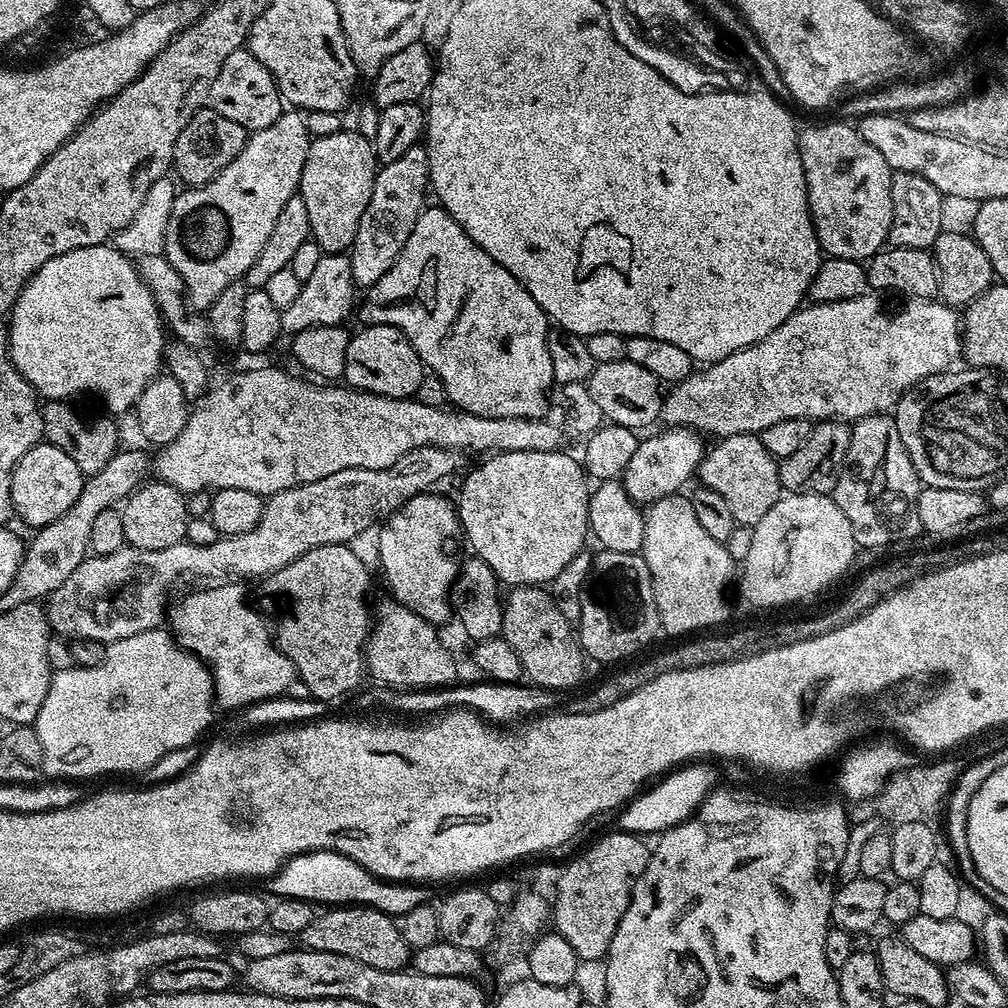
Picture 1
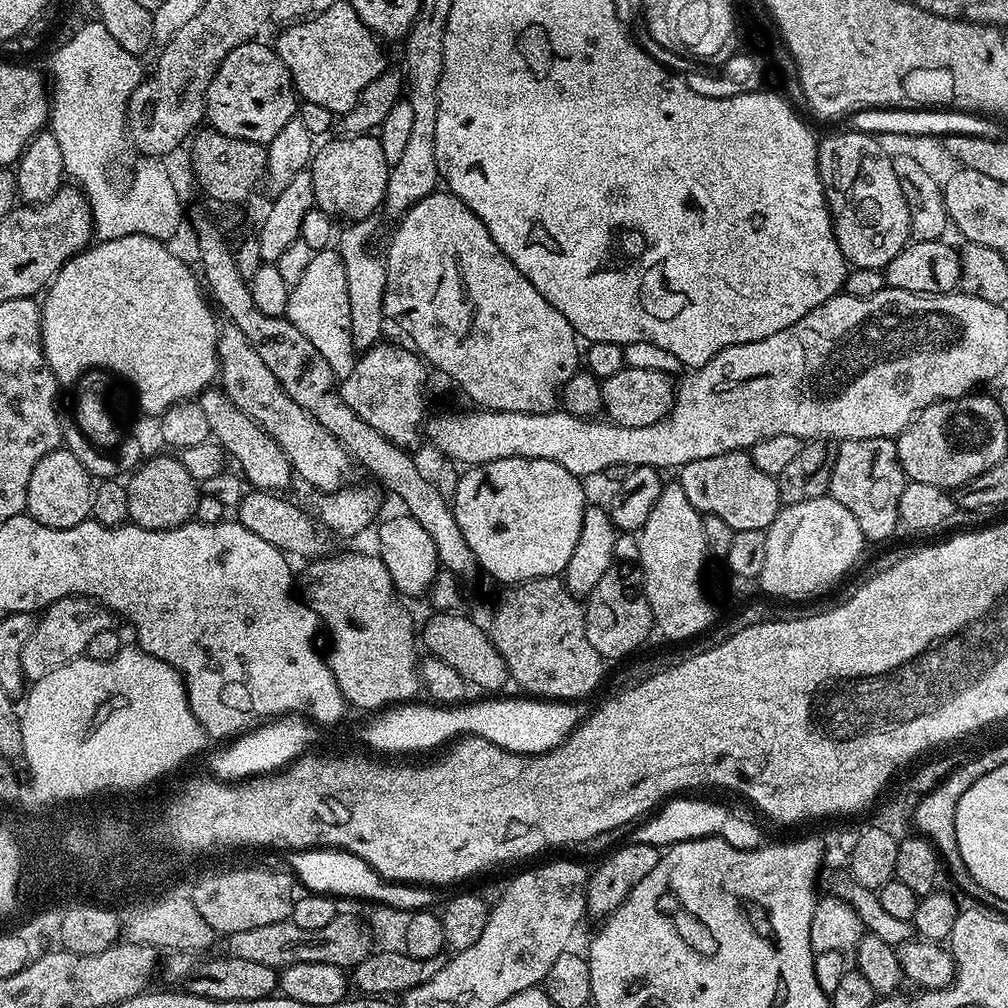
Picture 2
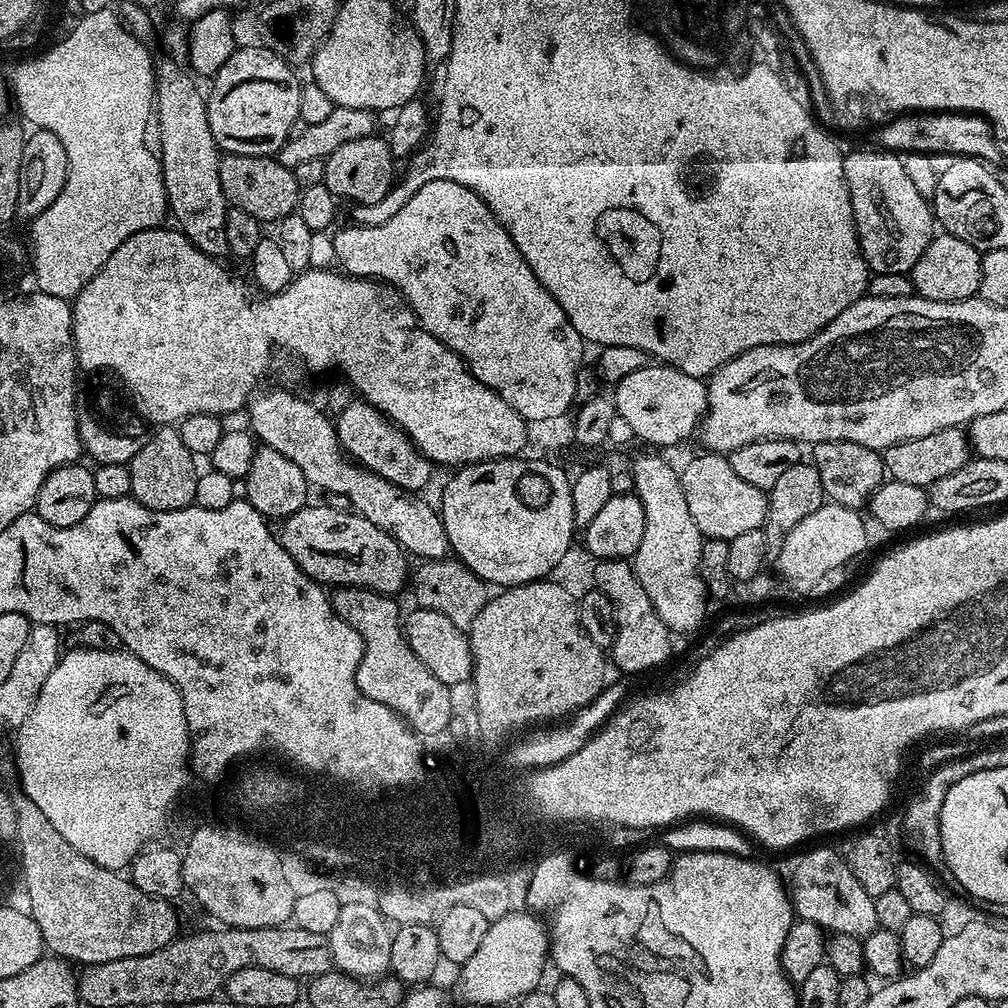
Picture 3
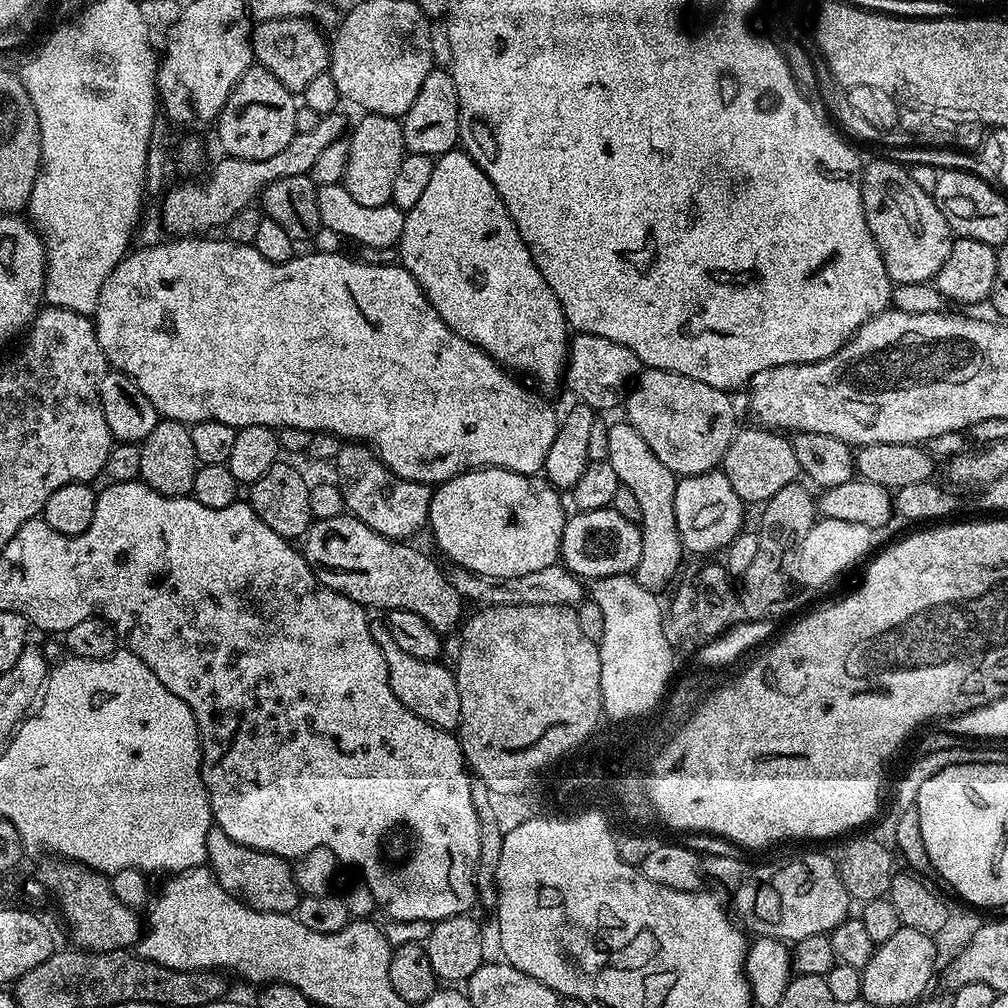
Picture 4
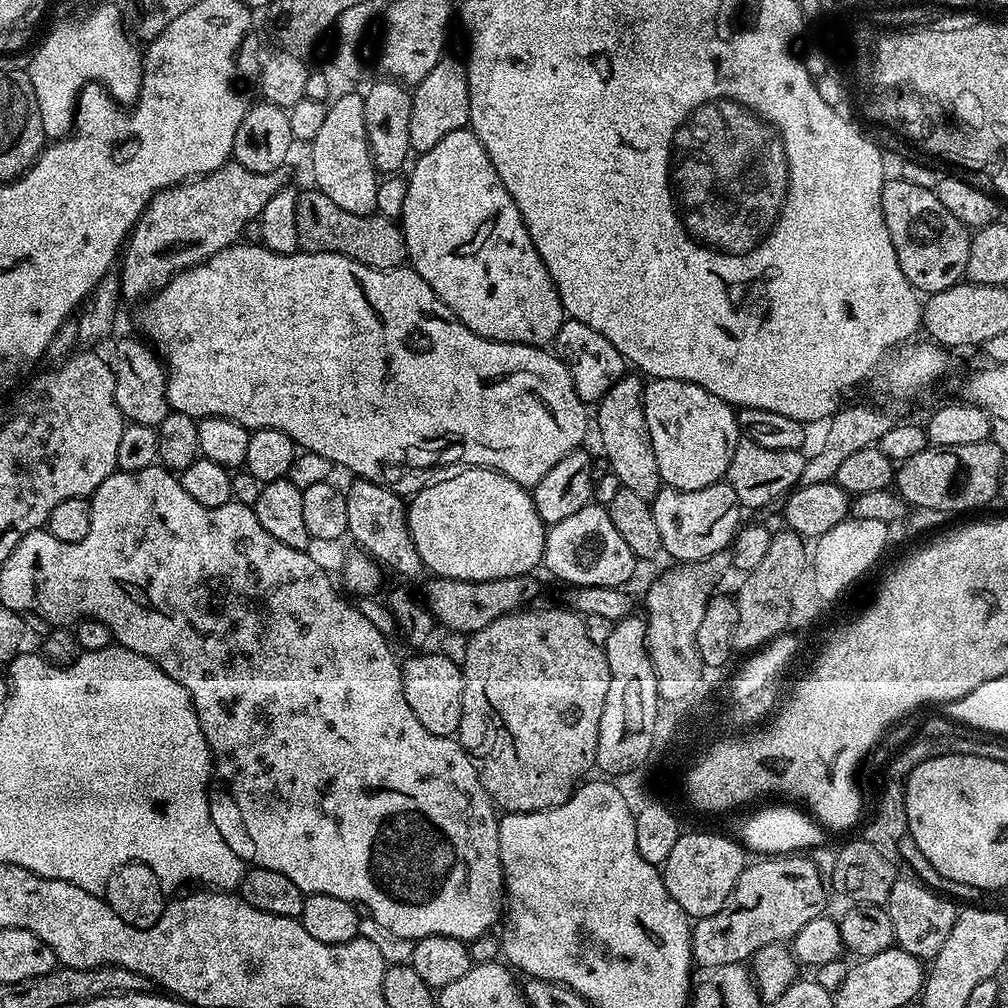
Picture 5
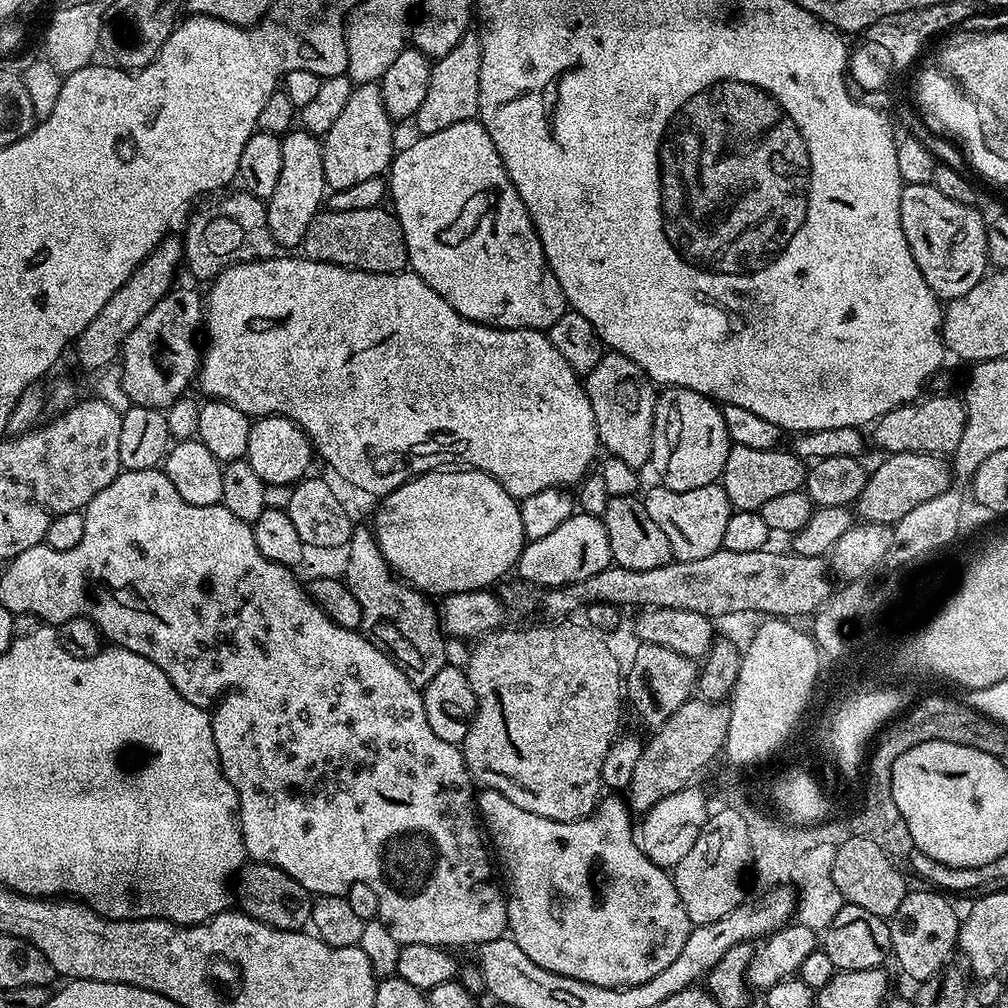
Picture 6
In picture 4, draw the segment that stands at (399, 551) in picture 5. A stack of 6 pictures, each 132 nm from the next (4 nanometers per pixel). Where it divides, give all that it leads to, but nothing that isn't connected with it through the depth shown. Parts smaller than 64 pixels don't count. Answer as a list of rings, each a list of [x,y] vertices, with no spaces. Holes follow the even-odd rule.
[[[348,442],[341,447],[334,459],[335,484],[340,488],[344,507],[359,518],[370,530],[382,534],[388,540],[407,541],[428,523],[428,511],[433,489],[413,480],[394,479],[392,471],[380,461],[379,456],[363,442]]]

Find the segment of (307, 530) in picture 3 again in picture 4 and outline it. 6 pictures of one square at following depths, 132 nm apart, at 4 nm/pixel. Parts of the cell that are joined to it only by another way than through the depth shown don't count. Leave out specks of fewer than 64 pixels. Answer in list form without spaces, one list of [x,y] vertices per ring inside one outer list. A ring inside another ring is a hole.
[[[341,514],[325,520],[313,519],[308,533],[302,537],[302,551],[306,562],[316,573],[316,578],[321,584],[341,592],[343,596],[364,605],[368,610],[410,610],[410,614],[426,618],[426,622],[430,622],[430,626],[437,632],[447,634],[452,627],[455,629],[461,623],[466,602],[448,580],[447,571],[443,567],[440,569],[426,553],[419,552],[410,545],[408,542],[388,540],[382,534],[370,530],[370,526],[366,526],[351,514]]]

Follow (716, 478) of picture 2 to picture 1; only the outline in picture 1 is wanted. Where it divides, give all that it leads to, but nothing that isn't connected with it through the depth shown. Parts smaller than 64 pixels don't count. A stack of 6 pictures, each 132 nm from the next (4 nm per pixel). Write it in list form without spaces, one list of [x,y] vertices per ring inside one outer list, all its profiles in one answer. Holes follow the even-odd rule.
[[[734,434],[717,439],[700,460],[698,480],[703,487],[714,490],[730,506],[737,525],[754,526],[782,497],[779,482],[780,465],[762,446],[759,435]]]

